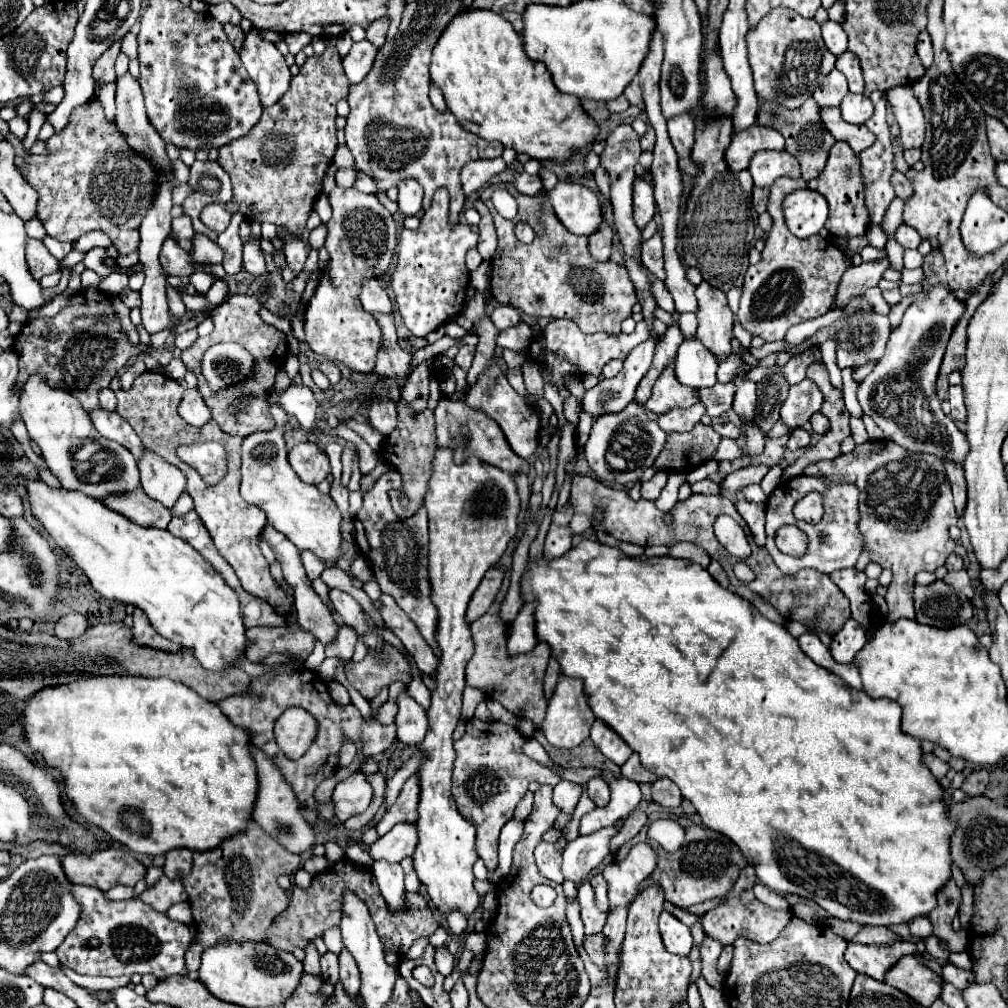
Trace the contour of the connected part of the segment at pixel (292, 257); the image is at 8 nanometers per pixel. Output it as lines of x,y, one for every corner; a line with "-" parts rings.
277,227
277,239
283,241
283,253
285,253
285,259
287,259
289,267
295,273
301,273
301,269
305,265
305,259
309,255
307,245
303,243
301,235
293,235
285,227

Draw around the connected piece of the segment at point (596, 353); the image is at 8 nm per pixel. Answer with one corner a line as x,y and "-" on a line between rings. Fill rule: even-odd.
553,319
541,333
543,347
547,345
545,359
535,359
535,361
547,361
547,367
551,369
551,379
553,379
555,387
559,389
559,395
563,397
563,401
567,401
571,395
563,383
563,379
567,375
601,375
601,369
605,363
609,363
611,359
625,359
627,353
635,345
645,341
649,335
651,335
651,329
649,329
649,325
645,325
645,321
639,321
639,325
635,327
635,331
631,335
621,333
621,335
613,337
607,333
585,335
577,327
577,323
573,323
571,319

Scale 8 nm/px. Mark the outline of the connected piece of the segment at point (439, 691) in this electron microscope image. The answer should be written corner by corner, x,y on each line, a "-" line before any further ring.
437,447
435,457
433,457
433,475
431,475
431,479
429,479
429,489
427,489
427,493
425,493
425,507
427,507
427,513
429,513
429,537
431,537
431,541
429,541
431,599
433,599
433,605
435,605
437,611
439,611
437,643
439,643
443,655
441,655
441,659
439,659
439,669
437,669
437,675
435,675
437,689
435,689
433,695
431,695
431,707
429,707
429,711
427,711
427,717
429,717
429,731
427,731
427,735
425,735
425,741
423,741
417,749
407,747
407,749
403,751
403,761
407,761
407,759
409,759
413,753
417,753
417,751
425,751
425,753
427,753
425,763
423,763
423,765
419,767
419,771
417,771
417,775
419,775
419,779
421,779
421,801
419,801
419,821
416,822
418,844
412,858
414,869
419,877
419,881
425,885
425,889
427,889
427,893
429,893
429,897
431,897
433,907
435,907
443,917
447,917
451,911
461,911
461,913
469,919
469,917
475,913
475,909
479,907
479,895
477,895
477,891
473,889
473,881
475,881
475,877
473,877
473,863
479,859
479,855
477,855
477,847
475,847
475,827
473,827
469,821
465,821
465,819
457,813
457,809
455,809
455,805
453,805
453,798
451,797
452,770
453,761
455,761
455,751
453,751
453,739
451,739
451,735
453,735
453,731
455,731
455,727
457,727
457,723
459,723
459,715
461,715
461,699
463,699
463,687
465,687
465,667
467,667
469,659
473,657
473,637
471,637
471,629
469,629
469,625
465,623
465,609
467,609
467,605
469,605
469,599
471,599
473,591
477,589
479,581
483,579
485,571
487,571
491,565
495,565
495,563
499,561
499,557
503,555
503,549
507,549
507,543
515,537
515,533
517,533
517,515
519,515
519,509
521,509
521,501
519,501
517,485
515,485
511,473
505,473
505,471
501,471
501,469
489,465
489,463
483,463
483,461
479,461
477,457
467,457
467,459
463,461
463,465
455,465
455,461
453,461
453,449
441,449
441,447

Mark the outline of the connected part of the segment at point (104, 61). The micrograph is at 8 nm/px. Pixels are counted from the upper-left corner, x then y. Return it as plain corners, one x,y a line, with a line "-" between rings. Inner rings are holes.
121,41
113,43
113,45
99,57
99,61
97,61
95,67
93,67
93,77
95,77
95,81
99,81
99,83
111,83
111,81
117,79
113,67
115,67
115,59
117,59
117,55
119,55
119,49
121,49

